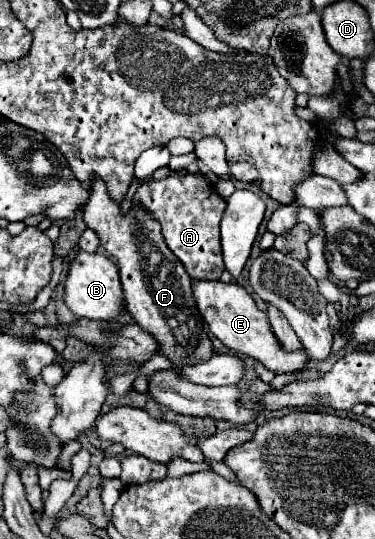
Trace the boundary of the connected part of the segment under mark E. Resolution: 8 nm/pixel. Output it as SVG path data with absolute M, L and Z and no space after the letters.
M193 281L193 297L197 301L199 313L207 321L211 333L229 349L249 355L261 361L265 367L277 373L287 371L303 371L307 363L305 351L283 351L271 331L267 315L257 309L253 297L237 283L221 283L221 281Z

